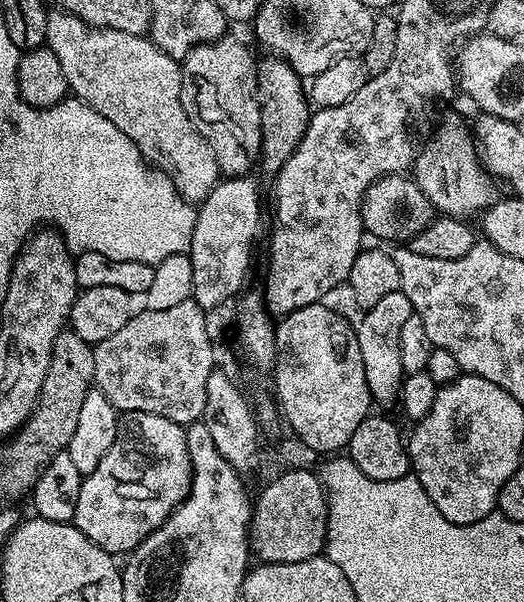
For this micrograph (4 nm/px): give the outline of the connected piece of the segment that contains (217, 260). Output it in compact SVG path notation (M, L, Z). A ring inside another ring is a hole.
M248 175L224 177L196 209L194 239L187 255L194 267L191 298L205 311L226 304L236 292L239 294L245 288L248 264L252 261L252 244L260 229L260 193L252 179Z

